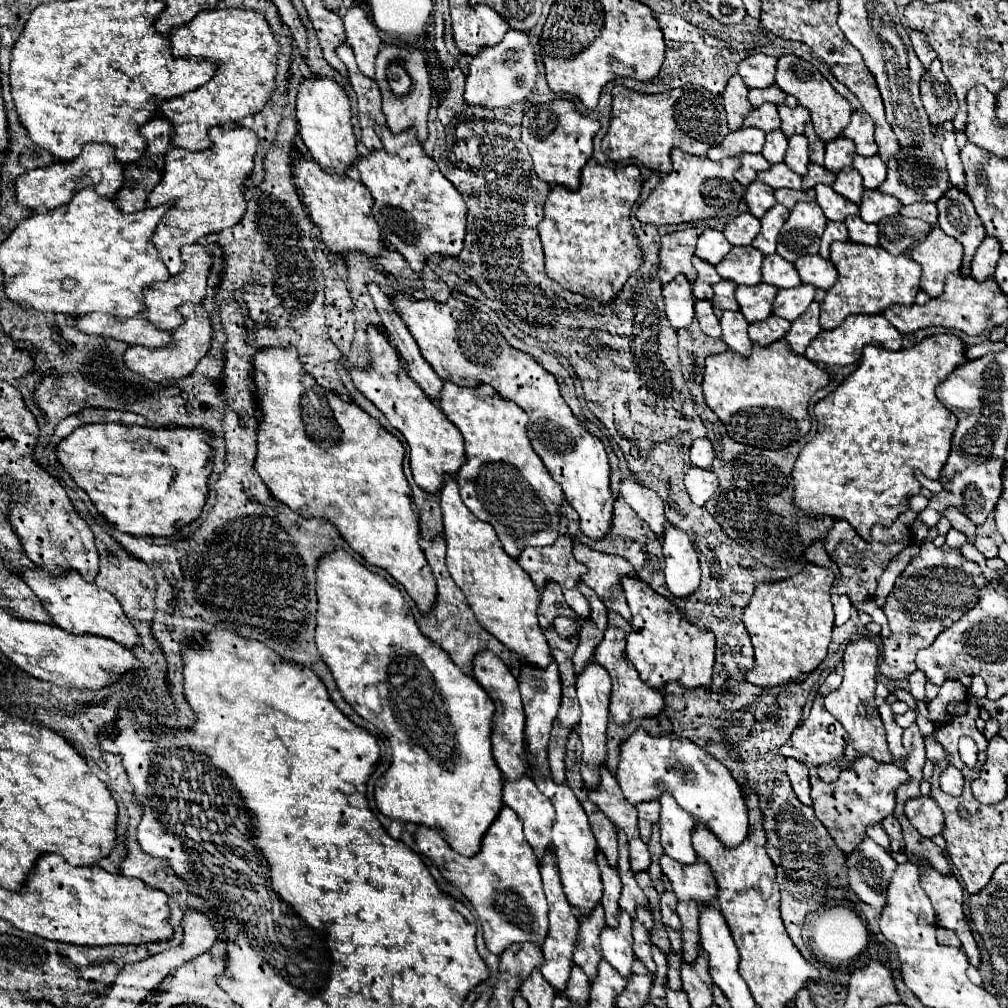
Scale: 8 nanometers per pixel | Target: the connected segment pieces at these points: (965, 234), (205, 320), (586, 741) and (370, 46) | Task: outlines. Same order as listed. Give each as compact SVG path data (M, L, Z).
M950 187L948 193L944 193L944 197L936 205L938 205L938 211L940 211L938 227L946 235L958 239L964 247L964 261L962 261L960 275L968 277L972 255L986 237L982 221L976 215L970 197L962 191L954 189L954 187Z
M196 303L182 305L180 313L186 319L184 319L184 325L174 329L170 345L158 347L158 349L146 349L146 347L128 347L126 349L124 361L134 373L140 373L142 377L148 377L158 383L166 381L166 379L180 379L180 377L190 375L194 371L194 367L198 365L198 361L208 353L210 341L212 341L210 313L202 305L196 305Z
M590 663L576 679L578 703L582 709L582 719L578 725L578 735L582 741L582 761L580 773L588 789L598 789L600 785L600 767L606 765L606 729L608 729L608 705L610 705L610 689L612 681L604 667Z
M360 7L348 9L344 17L344 25L346 25L348 45L354 49L360 71L366 77L374 77L374 59L382 45L378 29Z

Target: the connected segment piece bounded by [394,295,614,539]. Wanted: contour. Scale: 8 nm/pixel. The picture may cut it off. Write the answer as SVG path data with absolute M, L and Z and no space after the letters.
M396 295L394 309L404 317L422 357L432 365L440 379L462 387L488 383L500 397L514 401L526 411L530 417L528 429L532 431L530 443L552 479L562 487L566 501L578 511L580 531L590 539L602 539L612 527L614 511L606 447L574 417L558 391L556 379L530 355L512 349L486 313L476 309L474 315L474 307L458 299L438 303L432 299L412 301L412 297Z

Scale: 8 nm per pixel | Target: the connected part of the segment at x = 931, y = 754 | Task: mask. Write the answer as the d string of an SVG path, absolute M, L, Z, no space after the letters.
M932 735L926 739L926 755L928 755L928 759L930 759L932 763L938 763L938 761L942 761L942 759L948 757L948 755L944 753L944 749L940 749L940 745L936 745L936 741L934 741Z

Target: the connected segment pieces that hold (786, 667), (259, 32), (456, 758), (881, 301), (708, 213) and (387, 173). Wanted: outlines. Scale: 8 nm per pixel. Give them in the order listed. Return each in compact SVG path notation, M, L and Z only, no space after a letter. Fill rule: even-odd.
M806 565L792 579L776 583L760 583L744 609L742 623L750 633L754 647L754 669L746 673L746 681L758 687L786 685L804 681L826 657L830 633L834 627L834 609L830 603L830 587L834 571L818 565Z
M212 9L198 13L188 25L170 35L174 57L208 57L218 61L216 75L196 91L164 101L160 105L162 117L174 125L174 147L188 151L204 151L212 147L208 129L214 125L230 125L240 119L260 113L276 89L276 55L280 45L274 39L264 13L248 9Z
M336 549L324 557L316 573L318 593L318 625L316 647L330 667L340 693L352 709L390 739L392 765L376 787L374 797L378 809L396 821L424 825L442 833L448 845L464 855L474 857L480 851L482 837L502 809L504 777L498 775L498 765L492 757L492 717L496 705L474 677L468 677L436 649L416 629L414 617L406 609L402 593L384 577L368 571L352 559L344 549ZM376 685L382 699L382 713L376 715L364 705L364 689Z
M834 243L830 247L830 261L838 269L838 281L826 291L822 301L820 325L822 329L836 329L848 315L854 313L882 313L886 305L912 305L916 293L920 291L920 265L912 261L908 255L890 255L888 251L860 243Z
M680 149L670 151L670 159L674 169L654 187L650 197L638 207L636 219L652 225L674 225L674 223L690 223L698 219L714 219L728 217L736 213L744 187L734 179L734 171L740 167L738 157L728 157L718 163L708 157L688 155Z
M374 127L384 143L384 149L370 153L368 159L358 159L362 183L374 197L372 215L382 227L384 241L394 245L398 253L418 273L430 255L458 257L464 235L468 207L458 189L440 173L434 159L430 159L416 139L416 131L408 129L394 135L388 127Z

